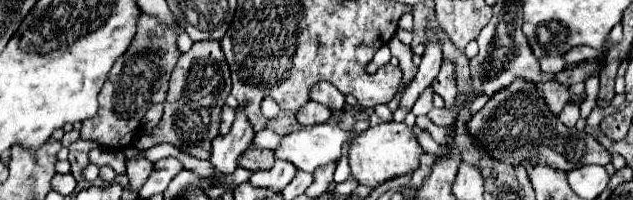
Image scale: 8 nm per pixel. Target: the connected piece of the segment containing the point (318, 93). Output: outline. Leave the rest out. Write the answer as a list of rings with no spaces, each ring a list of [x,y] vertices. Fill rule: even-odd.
[[[316,83],[310,89],[310,99],[326,105],[330,109],[342,109],[344,107],[344,95],[330,83]]]

